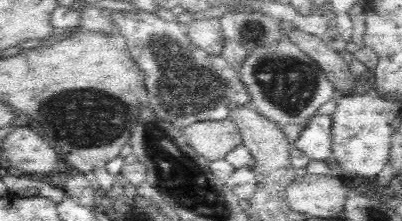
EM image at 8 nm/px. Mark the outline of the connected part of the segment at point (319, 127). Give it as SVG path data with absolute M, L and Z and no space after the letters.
M317 116L302 130L296 143L292 145L305 153L307 157L313 160L324 160L332 154L332 136L333 127L332 116Z

